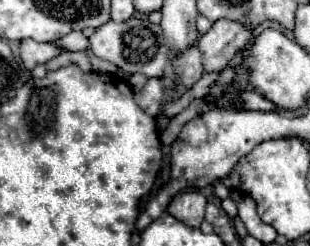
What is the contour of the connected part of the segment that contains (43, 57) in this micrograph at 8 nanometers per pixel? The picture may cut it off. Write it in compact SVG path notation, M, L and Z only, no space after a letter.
M23 39L19 43L19 57L21 57L21 63L27 71L33 71L37 65L47 63L57 53L61 53L61 49L57 49L51 43L37 43L31 39Z

